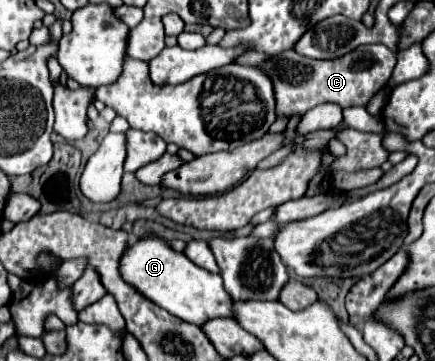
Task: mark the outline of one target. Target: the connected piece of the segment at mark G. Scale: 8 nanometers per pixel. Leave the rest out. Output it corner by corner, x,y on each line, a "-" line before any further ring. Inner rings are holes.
142,237
130,245
122,257
120,273
124,281
134,285
144,297
154,301
168,313
202,327
216,317
234,317
234,299
222,285
218,273
210,273
188,261
184,253
176,253
166,241
158,237

